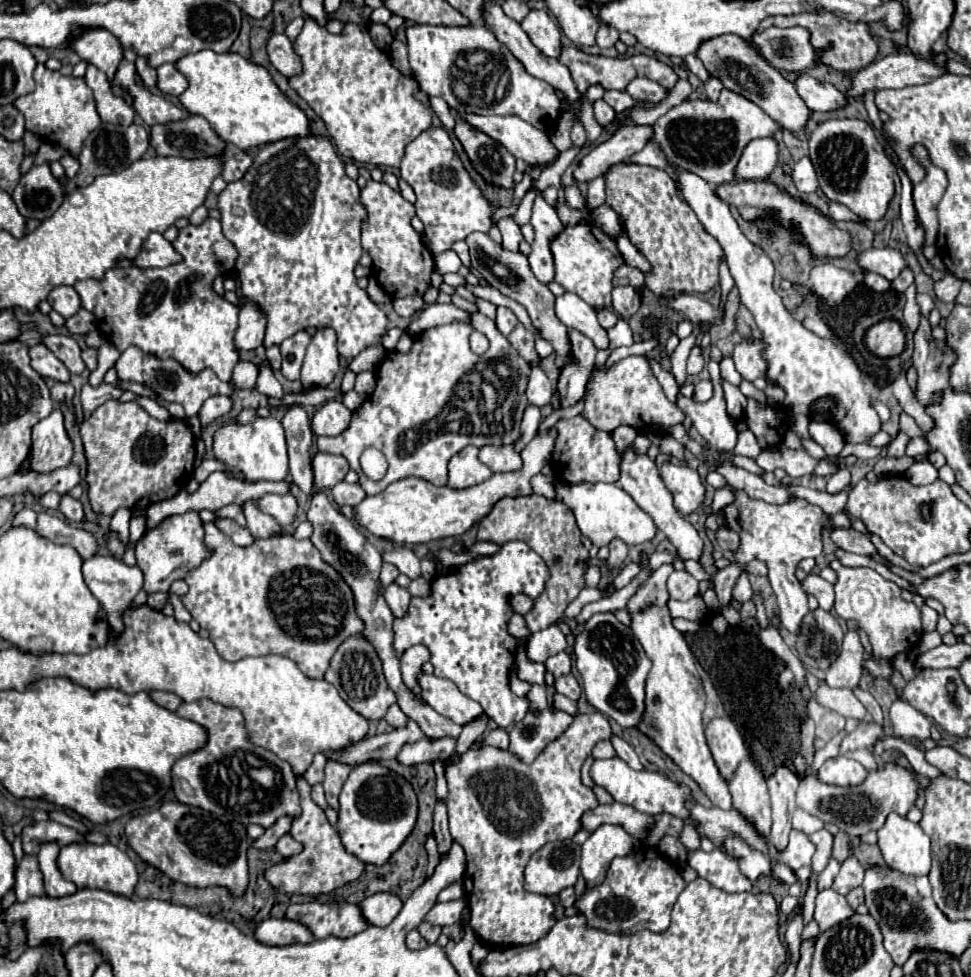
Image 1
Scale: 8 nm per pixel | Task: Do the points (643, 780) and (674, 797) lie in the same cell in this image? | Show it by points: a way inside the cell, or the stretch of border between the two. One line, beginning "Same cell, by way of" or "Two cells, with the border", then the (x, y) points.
Same cell, by way of (660, 784)

